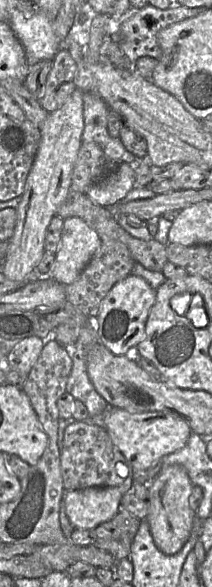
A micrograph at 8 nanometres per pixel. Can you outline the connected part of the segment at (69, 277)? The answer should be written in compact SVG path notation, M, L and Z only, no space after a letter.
M66 218L55 254L52 278L62 285L74 283L101 244L97 232L83 219Z

